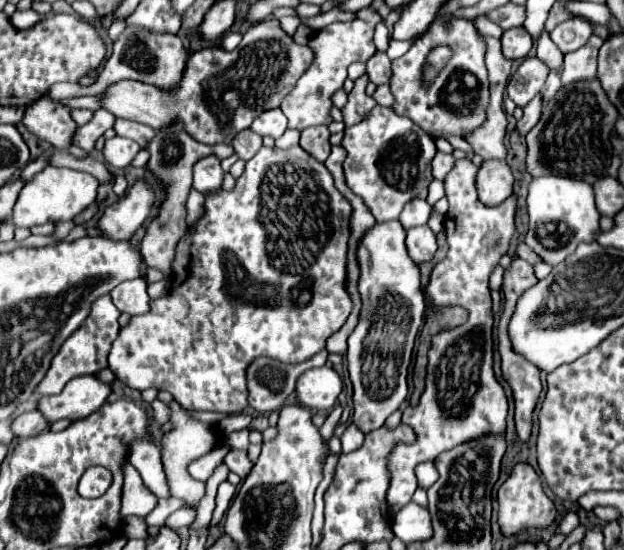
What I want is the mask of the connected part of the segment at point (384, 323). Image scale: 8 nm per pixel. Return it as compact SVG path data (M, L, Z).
M397 220L387 224L375 224L369 228L357 246L357 262L359 262L359 294L361 294L361 314L359 324L349 336L349 376L353 382L353 424L369 434L383 426L385 418L393 414L407 396L407 366L411 362L413 344L419 326L423 324L425 298L421 290L421 272L419 266L409 258L405 248L405 230Z

